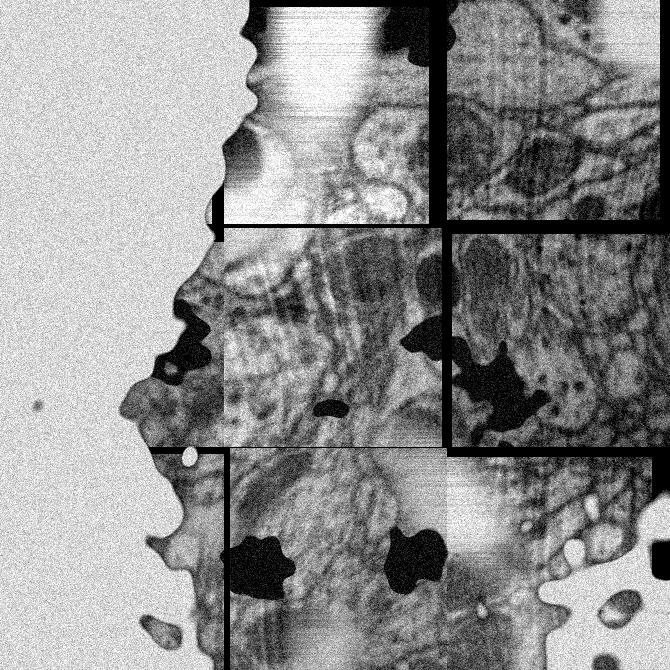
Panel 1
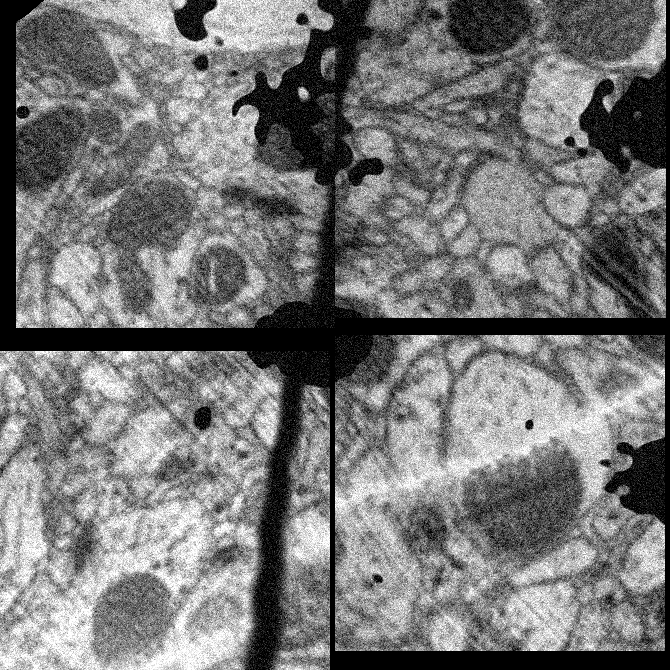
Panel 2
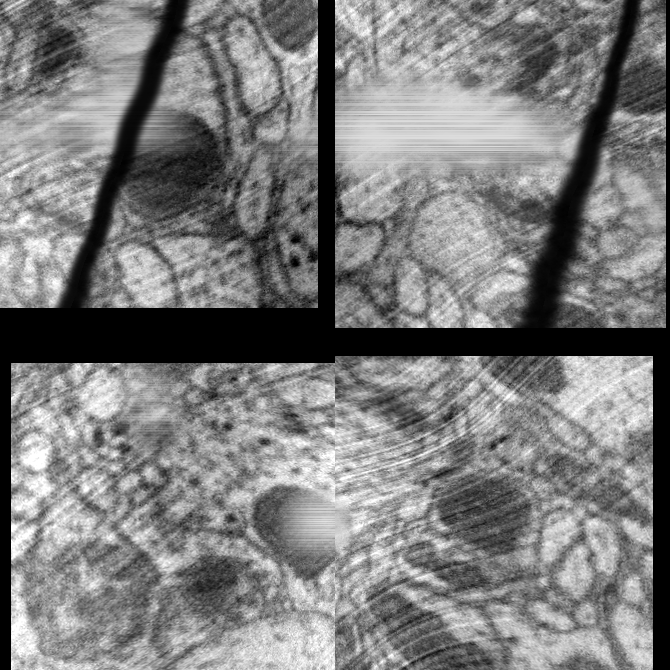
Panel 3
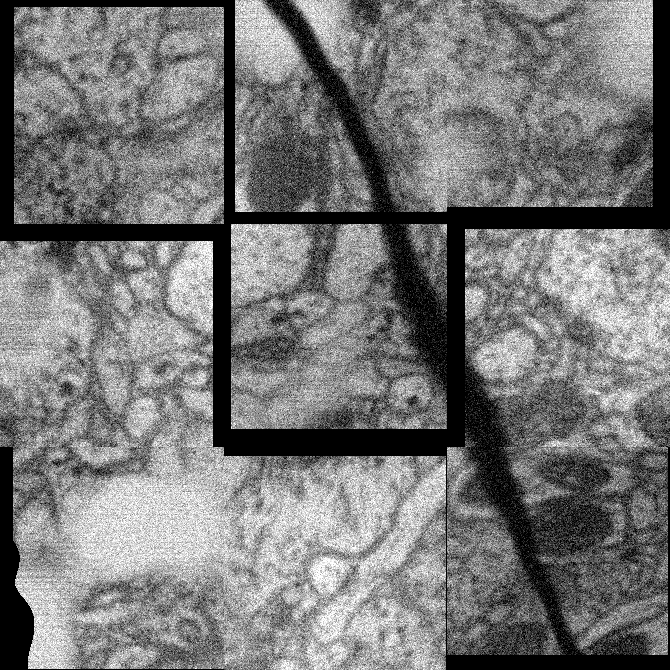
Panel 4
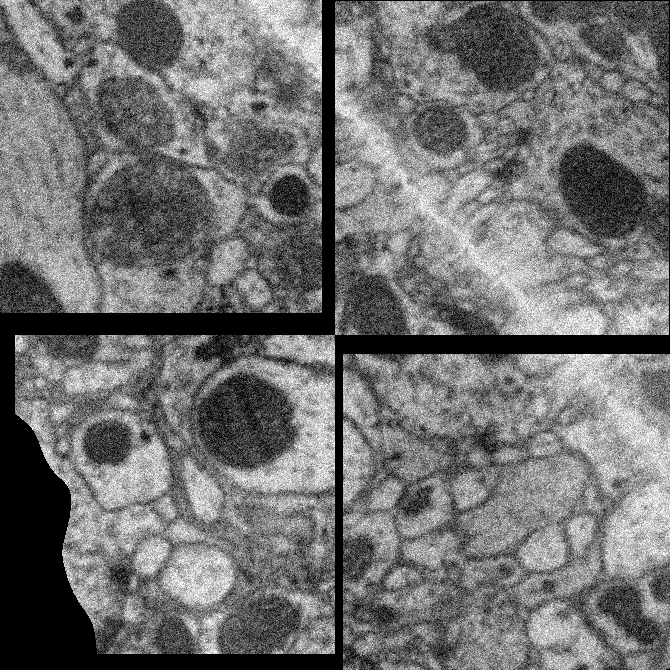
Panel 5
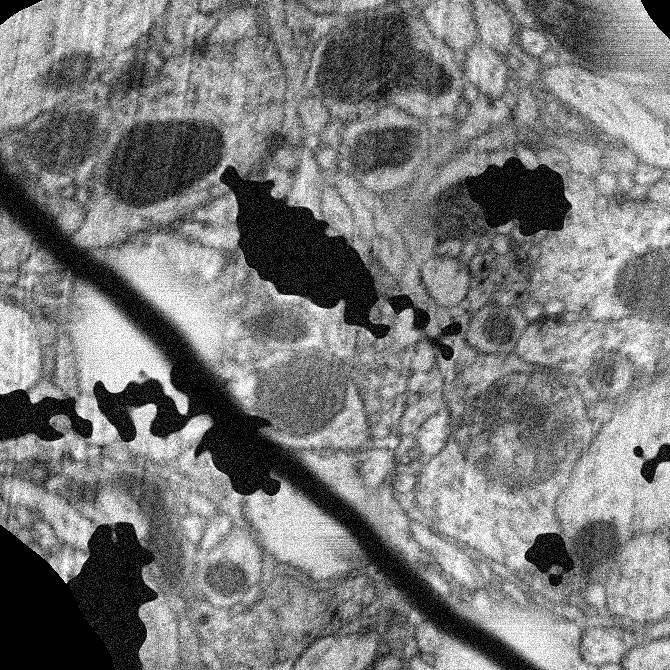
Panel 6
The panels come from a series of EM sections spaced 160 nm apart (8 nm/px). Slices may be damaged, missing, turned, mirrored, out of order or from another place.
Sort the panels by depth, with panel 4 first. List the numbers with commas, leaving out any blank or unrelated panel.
4, 3, 6, 2, 5, 1

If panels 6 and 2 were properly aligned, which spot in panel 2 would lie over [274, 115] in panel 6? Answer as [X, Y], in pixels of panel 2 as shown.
[224, 179]

